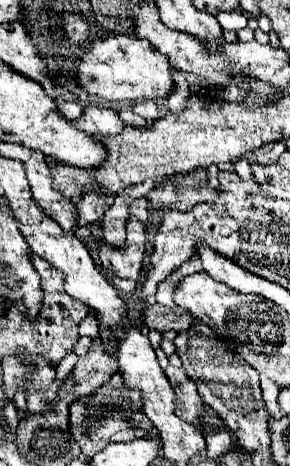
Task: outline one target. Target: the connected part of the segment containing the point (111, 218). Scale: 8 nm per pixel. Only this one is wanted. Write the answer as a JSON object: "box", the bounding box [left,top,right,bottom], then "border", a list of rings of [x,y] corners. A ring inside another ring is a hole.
{"box":[103,185,141,247],"border":[[[133,185],[131,189],[121,191],[115,197],[115,203],[107,209],[105,217],[103,217],[103,233],[109,245],[113,247],[121,247],[123,239],[125,239],[125,221],[129,217],[129,207],[133,203],[133,199],[137,199],[141,191],[141,185]]]}

